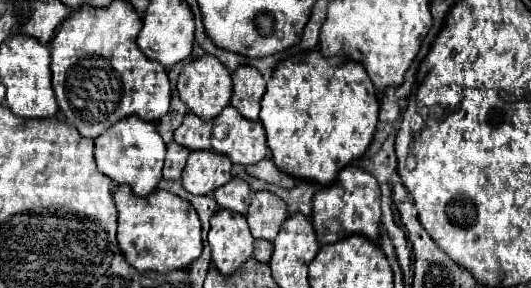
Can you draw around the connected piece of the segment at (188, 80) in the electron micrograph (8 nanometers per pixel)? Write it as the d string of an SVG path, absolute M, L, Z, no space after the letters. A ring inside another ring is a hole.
M202 55L184 65L178 77L180 99L200 119L214 119L232 97L228 69L212 55Z

